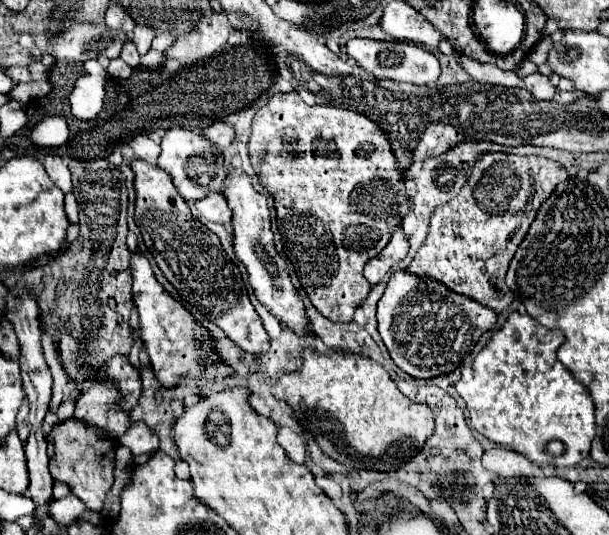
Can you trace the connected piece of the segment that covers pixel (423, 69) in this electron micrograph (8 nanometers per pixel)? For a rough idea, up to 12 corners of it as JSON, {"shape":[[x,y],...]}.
{"shape":[[349,39],[347,55],[379,79],[433,87],[437,57],[403,41]]}

